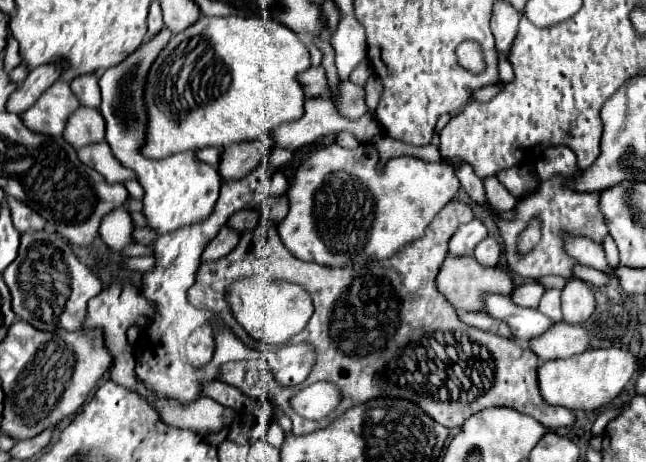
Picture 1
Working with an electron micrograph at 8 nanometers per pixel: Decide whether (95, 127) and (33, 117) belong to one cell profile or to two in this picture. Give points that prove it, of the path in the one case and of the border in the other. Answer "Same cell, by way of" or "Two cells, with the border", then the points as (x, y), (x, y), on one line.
Two cells, with the border (63, 135), (64, 129), (66, 128), (68, 119), (71, 117), (71, 114), (73, 114), (75, 110), (78, 110), (82, 105)

